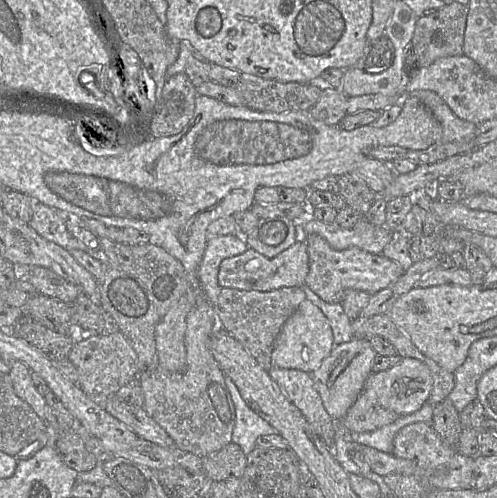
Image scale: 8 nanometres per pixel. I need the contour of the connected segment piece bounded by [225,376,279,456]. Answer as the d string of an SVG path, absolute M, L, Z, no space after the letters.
M225 376L225 383L235 406L236 423L232 433L232 442L238 444L248 456L257 446L256 440L263 435L278 435L278 431L255 413L241 397L233 380Z

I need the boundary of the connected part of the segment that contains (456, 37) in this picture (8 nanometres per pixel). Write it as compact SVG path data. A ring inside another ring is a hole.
M449 1L441 9L417 18L411 44L414 47L420 67L426 67L436 60L463 54L464 32L468 5Z

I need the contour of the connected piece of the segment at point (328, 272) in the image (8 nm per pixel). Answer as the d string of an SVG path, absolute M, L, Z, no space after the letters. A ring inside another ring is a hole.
M315 234L304 235L301 238L306 243L309 257L309 271L305 278L305 286L325 302L341 303L346 289L360 290L373 295L395 283L404 273L397 262L382 254L373 254L358 247L335 250L325 239Z

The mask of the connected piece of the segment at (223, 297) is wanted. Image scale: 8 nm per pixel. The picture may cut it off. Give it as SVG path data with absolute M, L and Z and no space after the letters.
M282 287L272 291L245 291L221 288L218 296L216 317L219 327L230 333L266 370L272 366L274 342L286 320L306 299L302 287Z

